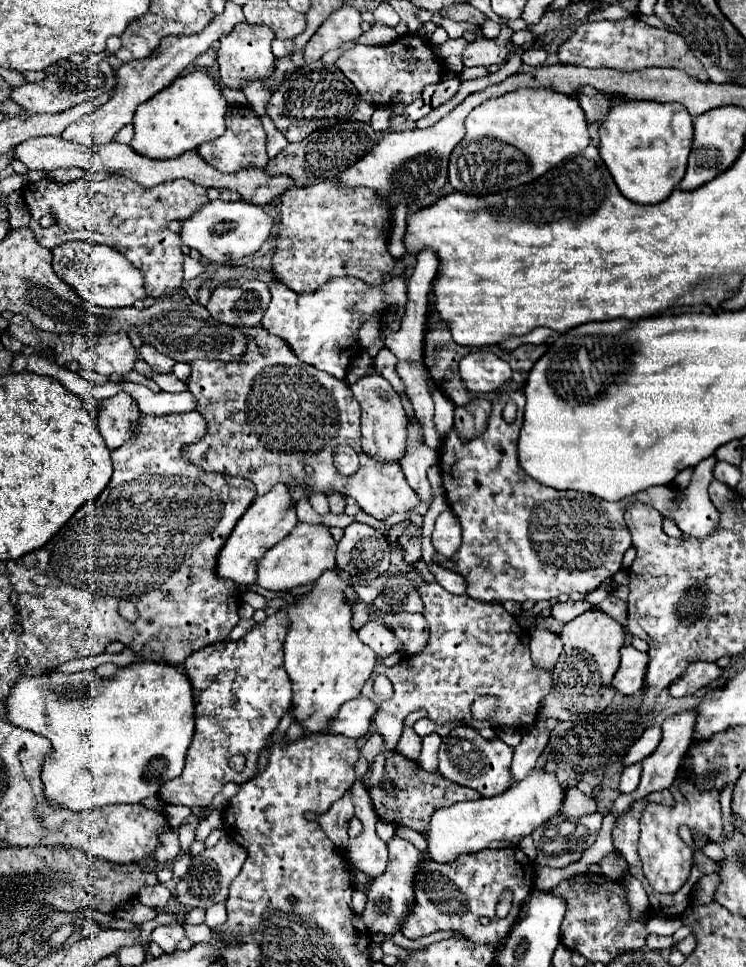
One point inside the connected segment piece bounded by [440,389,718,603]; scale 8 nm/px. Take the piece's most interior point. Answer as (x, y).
(521, 540)

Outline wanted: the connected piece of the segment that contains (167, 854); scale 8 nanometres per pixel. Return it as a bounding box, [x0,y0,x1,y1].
[156,827,180,863]

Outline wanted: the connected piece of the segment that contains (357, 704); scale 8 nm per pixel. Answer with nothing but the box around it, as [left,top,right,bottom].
[330,697,378,739]

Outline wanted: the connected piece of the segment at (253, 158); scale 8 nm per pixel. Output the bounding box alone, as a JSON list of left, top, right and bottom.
[196,107,268,173]

